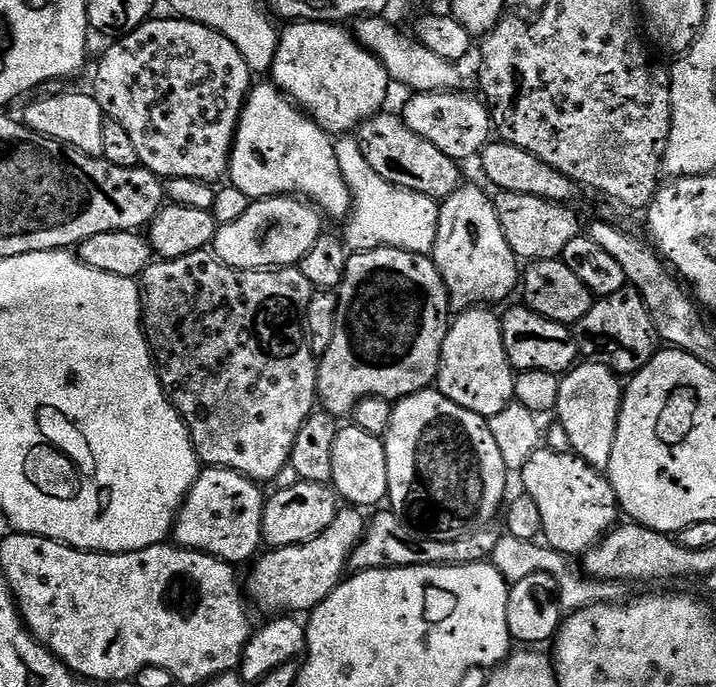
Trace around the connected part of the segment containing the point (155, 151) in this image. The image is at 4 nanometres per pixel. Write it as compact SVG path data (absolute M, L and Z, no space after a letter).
M149 18L129 36L121 36L104 52L96 68L94 95L107 119L118 122L130 133L138 150L139 167L149 168L165 181L190 178L205 182L225 179L232 157L236 127L248 94L254 87L254 73L246 66L246 58L238 54L238 46L221 32L195 24L193 20Z

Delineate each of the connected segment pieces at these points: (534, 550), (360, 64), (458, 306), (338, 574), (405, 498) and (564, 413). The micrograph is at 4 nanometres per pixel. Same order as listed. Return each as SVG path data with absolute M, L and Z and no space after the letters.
M507 534L501 535L500 541L494 546L490 562L500 571L502 578L507 580L509 585L518 583L533 570L548 572L556 579L556 585L560 587L560 610L564 614L577 612L579 608L585 608L591 604L616 602L621 599L619 583L597 582L585 575L583 571L572 572L571 566L568 565L571 564L569 557L555 552L536 540L523 540Z
M292 22L287 25L288 29L280 32L280 41L278 42L278 50L274 54L274 62L272 63L272 71L270 73L271 83L275 84L293 104L302 112L308 113L308 117L320 127L323 132L328 133L333 138L339 138L345 134L352 134L359 129L374 115L377 115L385 107L384 99L388 96L388 84L390 85L390 77L387 70L382 66L382 62L371 52L367 52L361 44L357 44L356 37L351 31L347 32L347 27L338 24L306 24L303 22Z
M461 183L440 204L438 234L430 255L448 288L451 307L456 310L496 306L515 288L517 291L522 280L521 261L510 250L502 226L498 226L493 197L476 184Z
M344 506L337 511L334 522L318 534L318 538L305 544L265 551L251 565L253 568L248 580L246 576L246 592L251 603L269 608L272 614L311 613L345 579L349 571L348 560L364 537L365 527L365 513L355 506Z
M435 387L426 388L395 401L392 425L383 442L388 471L387 503L414 534L438 542L454 542L487 529L491 525L488 523L501 515L510 473L485 417L450 402Z
M603 362L584 363L588 364L577 363L561 379L554 416L555 419L560 419L560 428L568 439L567 447L575 455L582 457L591 468L604 470L610 462L610 454L614 450L614 438L618 430L622 380Z

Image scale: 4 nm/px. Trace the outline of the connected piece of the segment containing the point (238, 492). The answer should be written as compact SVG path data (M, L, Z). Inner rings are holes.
M205 467L176 515L175 543L181 548L216 556L233 566L247 565L261 551L264 539L262 514L266 496L260 493L260 488L257 481L248 479L241 472Z

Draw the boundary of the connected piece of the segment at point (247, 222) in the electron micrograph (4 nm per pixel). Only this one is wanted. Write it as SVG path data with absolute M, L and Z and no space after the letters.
M269 196L267 200L253 200L246 214L229 224L219 225L210 245L220 263L244 272L262 272L273 268L291 268L322 235L322 216L307 199L296 196Z

